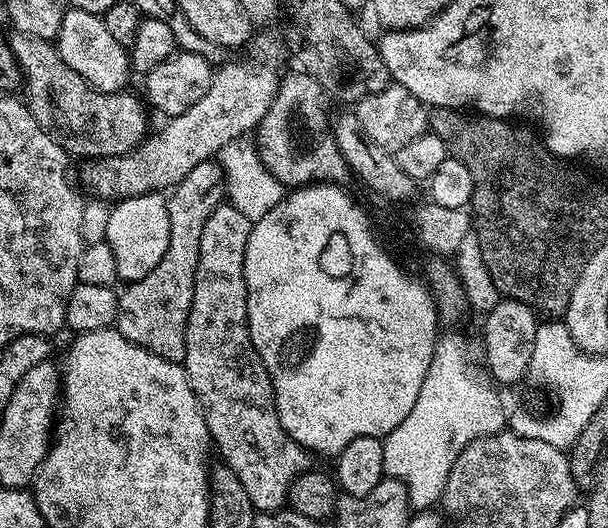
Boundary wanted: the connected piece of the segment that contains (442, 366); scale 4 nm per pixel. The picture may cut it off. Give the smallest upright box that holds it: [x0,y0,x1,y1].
[383,333,507,511]

